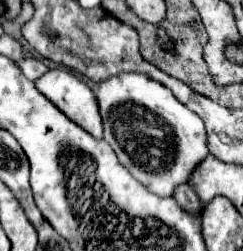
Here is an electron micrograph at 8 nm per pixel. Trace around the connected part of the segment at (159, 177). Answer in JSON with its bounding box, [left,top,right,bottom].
[97,72,209,196]

